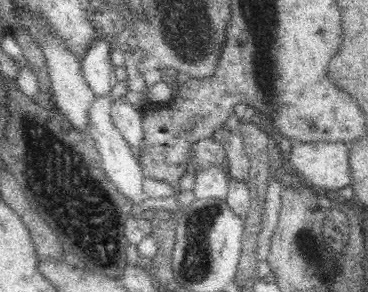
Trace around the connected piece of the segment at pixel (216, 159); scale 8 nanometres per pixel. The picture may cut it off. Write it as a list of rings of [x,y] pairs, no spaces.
[[[213,136],[198,140],[192,145],[190,166],[188,172],[195,173],[199,170],[207,170],[209,166],[219,166],[227,171],[227,158],[223,145]]]

